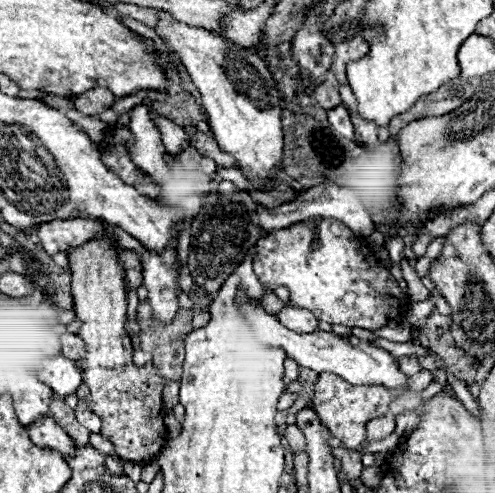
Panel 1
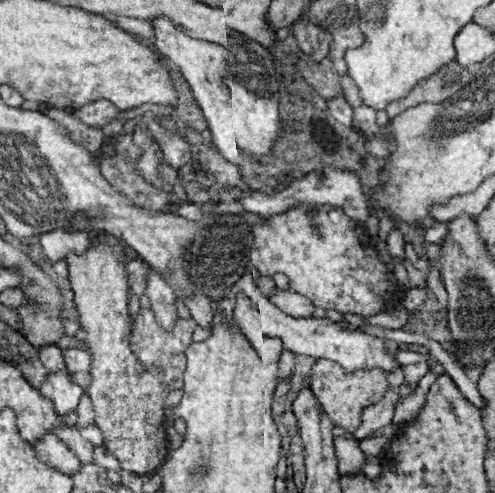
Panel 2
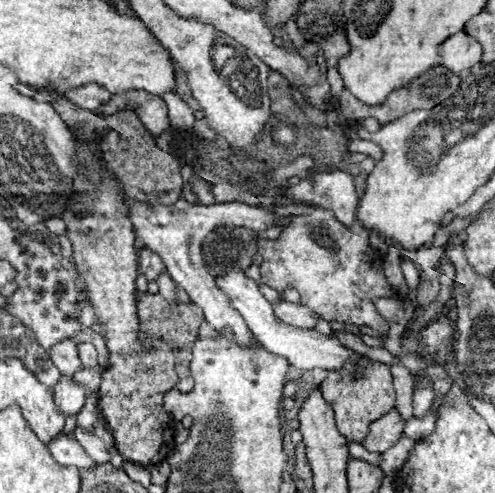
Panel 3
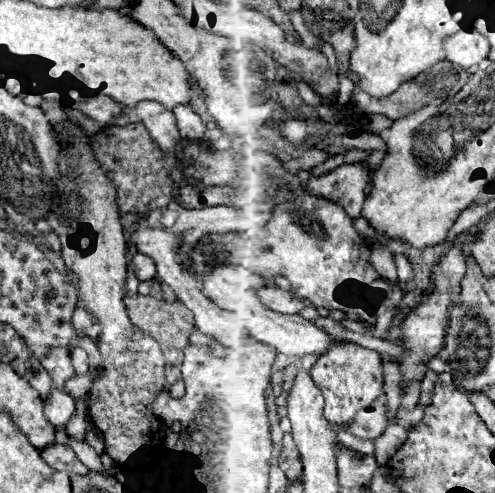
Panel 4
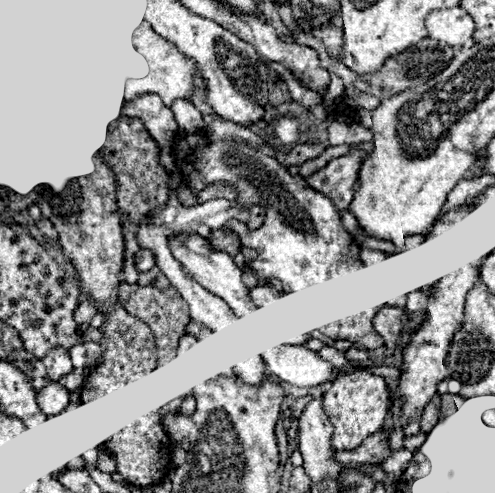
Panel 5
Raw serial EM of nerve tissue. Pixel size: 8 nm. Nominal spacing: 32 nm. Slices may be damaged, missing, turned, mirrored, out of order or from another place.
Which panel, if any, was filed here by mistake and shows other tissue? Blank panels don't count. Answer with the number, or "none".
none

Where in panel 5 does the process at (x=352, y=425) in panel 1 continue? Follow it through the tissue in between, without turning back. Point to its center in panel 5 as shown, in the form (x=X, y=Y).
(x=359, y=404)

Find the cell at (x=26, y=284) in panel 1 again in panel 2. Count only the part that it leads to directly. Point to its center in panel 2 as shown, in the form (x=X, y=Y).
(x=11, y=297)

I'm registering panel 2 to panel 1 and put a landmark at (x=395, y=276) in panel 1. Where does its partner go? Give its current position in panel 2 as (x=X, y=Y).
(x=393, y=264)

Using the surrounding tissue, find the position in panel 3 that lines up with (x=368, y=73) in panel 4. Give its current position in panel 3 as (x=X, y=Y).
(x=358, y=77)

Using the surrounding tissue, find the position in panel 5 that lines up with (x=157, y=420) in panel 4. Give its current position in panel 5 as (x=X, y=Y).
(x=167, y=436)

